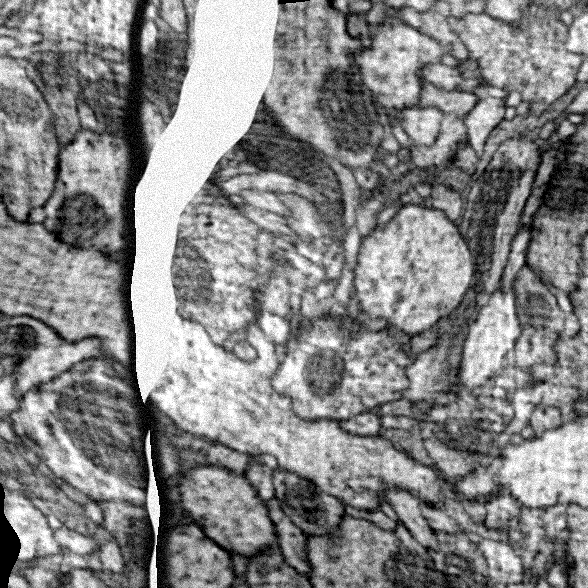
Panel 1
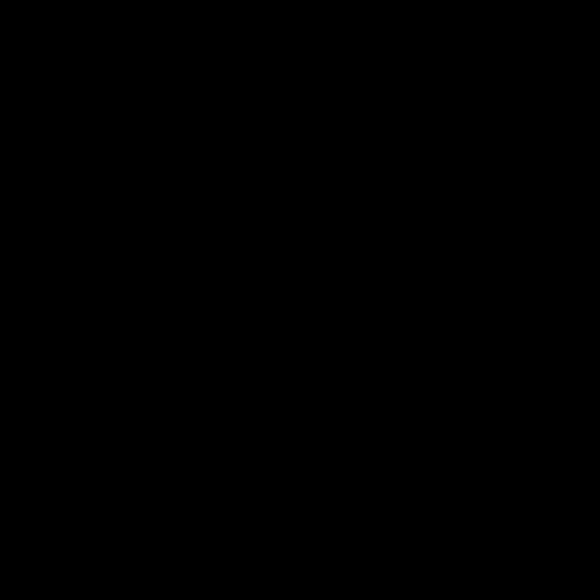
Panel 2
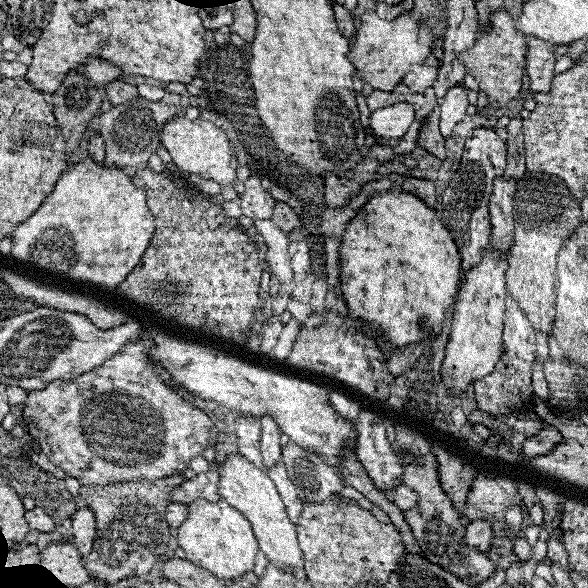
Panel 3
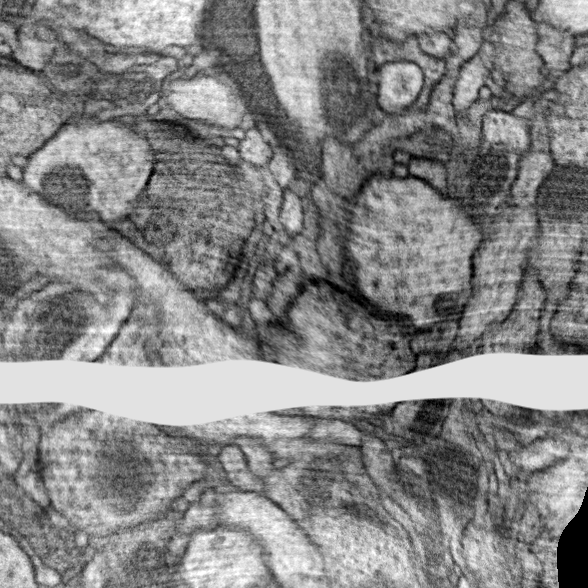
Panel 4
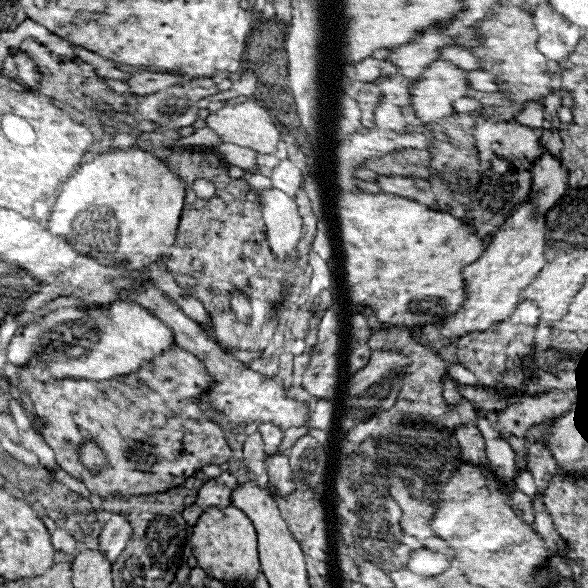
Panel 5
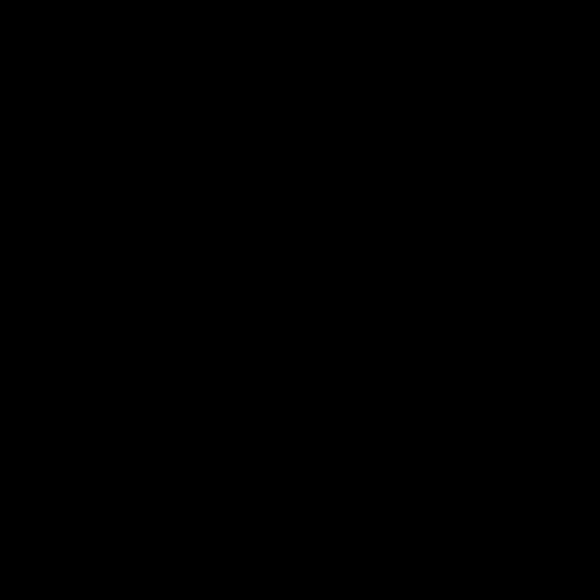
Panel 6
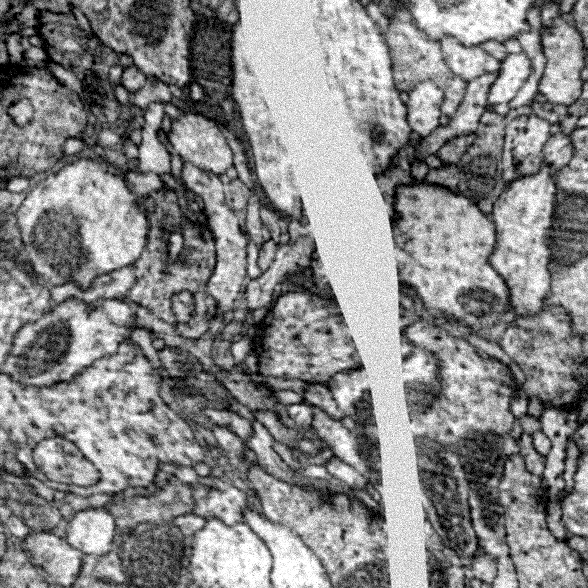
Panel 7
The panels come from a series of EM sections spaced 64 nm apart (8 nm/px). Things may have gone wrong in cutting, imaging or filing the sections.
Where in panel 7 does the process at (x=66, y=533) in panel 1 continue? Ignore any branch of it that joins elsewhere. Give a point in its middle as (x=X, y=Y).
(x=17, y=528)

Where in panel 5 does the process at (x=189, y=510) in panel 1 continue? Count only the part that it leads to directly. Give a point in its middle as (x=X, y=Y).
(x=281, y=559)

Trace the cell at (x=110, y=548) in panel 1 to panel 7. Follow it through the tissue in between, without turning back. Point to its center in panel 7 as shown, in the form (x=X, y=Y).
(x=89, y=534)

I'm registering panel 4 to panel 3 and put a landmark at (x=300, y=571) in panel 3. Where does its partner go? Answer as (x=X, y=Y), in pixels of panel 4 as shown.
(x=311, y=580)

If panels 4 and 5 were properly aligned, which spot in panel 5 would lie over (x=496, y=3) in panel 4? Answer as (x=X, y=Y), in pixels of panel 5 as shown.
(x=473, y=9)

